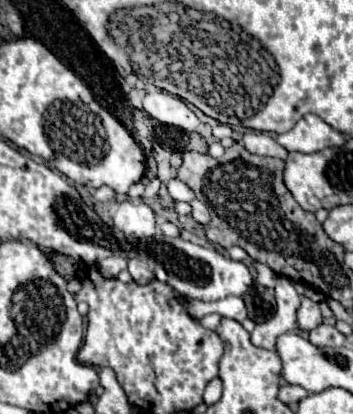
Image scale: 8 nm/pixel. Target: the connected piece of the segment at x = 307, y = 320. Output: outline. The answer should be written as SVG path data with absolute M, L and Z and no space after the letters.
M301 298L301 306L299 306L299 310L297 310L299 330L309 332L309 330L313 330L315 326L319 326L321 322L323 322L323 316L321 316L319 304L315 304L315 302L309 300L309 298Z

